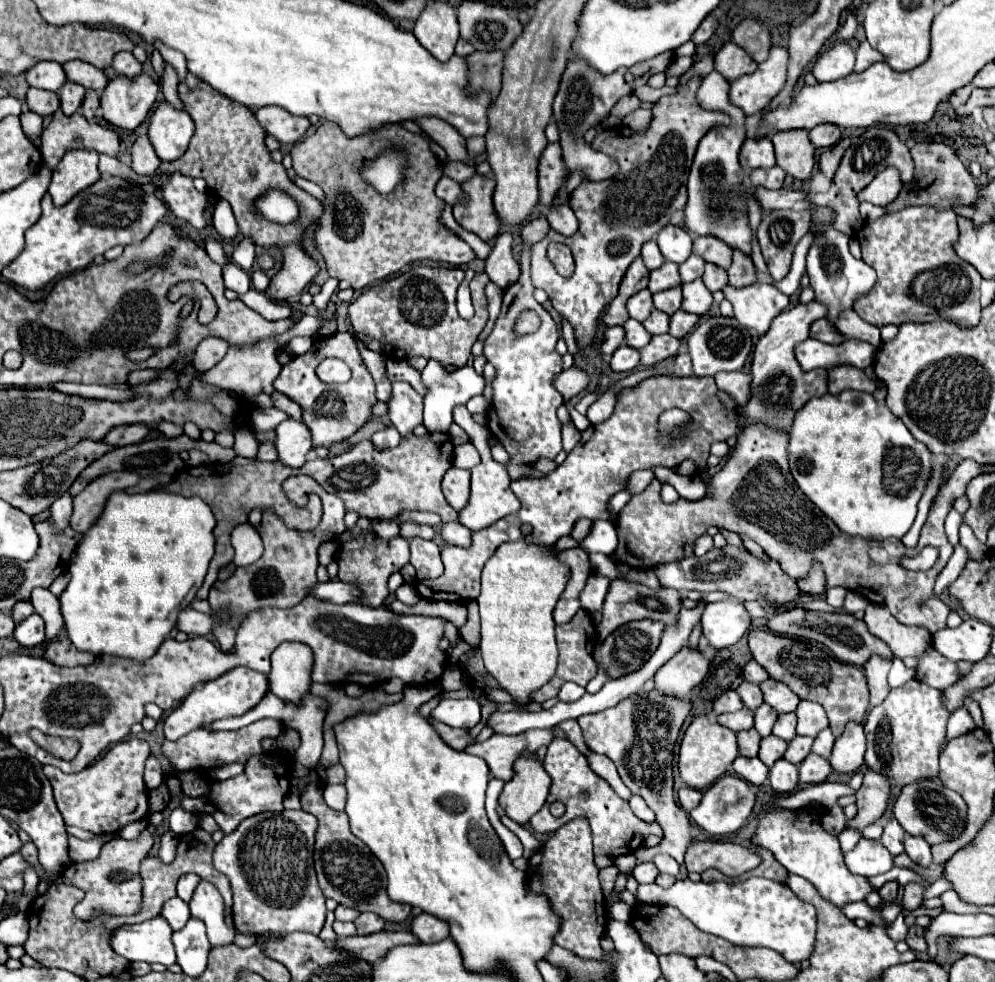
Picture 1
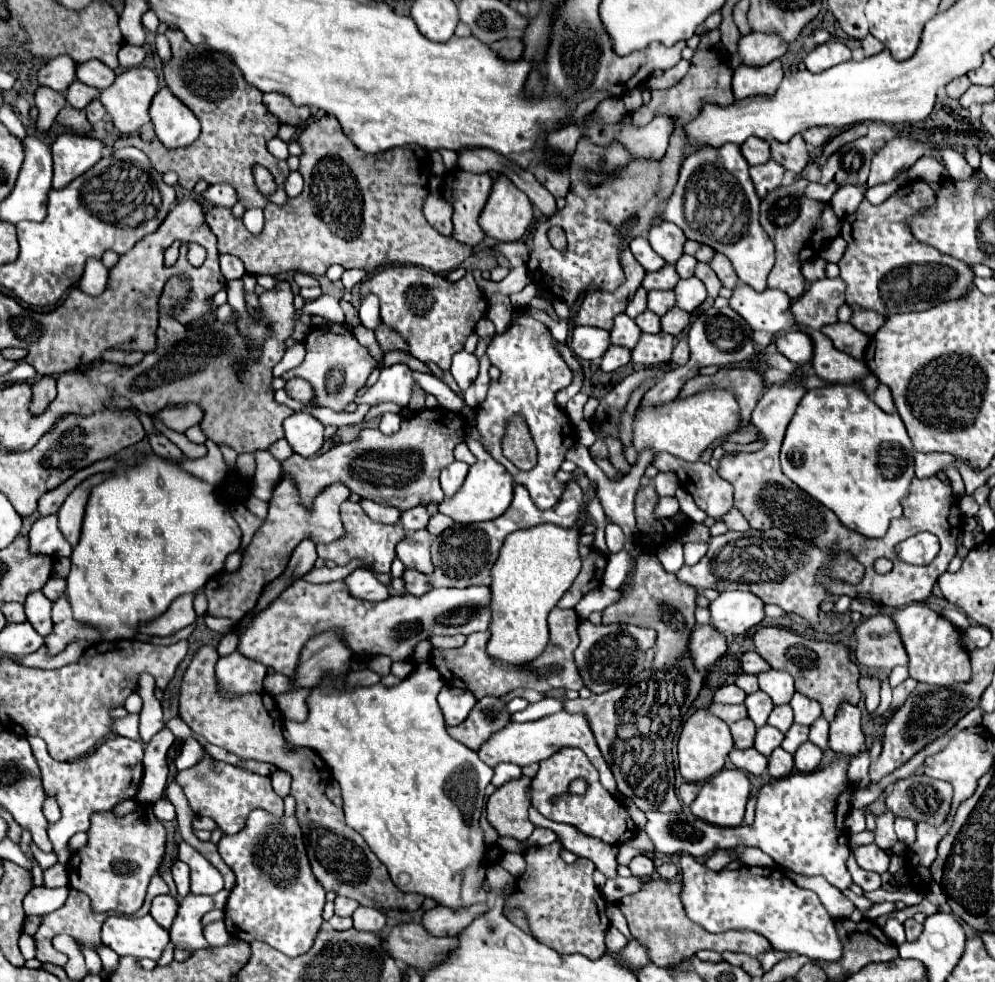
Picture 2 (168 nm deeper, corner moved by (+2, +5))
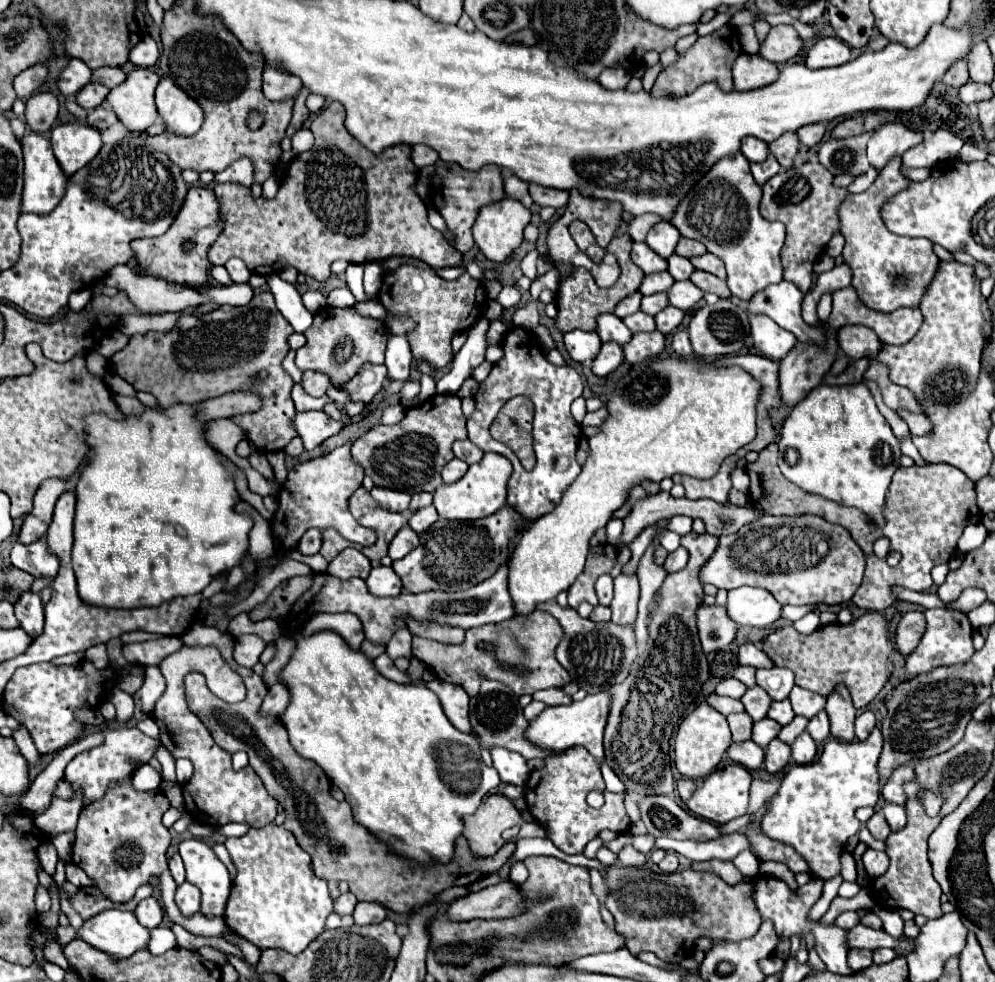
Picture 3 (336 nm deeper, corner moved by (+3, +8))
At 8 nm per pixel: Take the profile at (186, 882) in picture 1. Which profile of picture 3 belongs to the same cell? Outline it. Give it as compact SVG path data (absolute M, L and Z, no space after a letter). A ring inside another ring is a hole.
M173 854L171 860L169 860L169 870L171 870L171 876L177 884L183 884L185 882L185 868L183 868L183 860L179 854Z

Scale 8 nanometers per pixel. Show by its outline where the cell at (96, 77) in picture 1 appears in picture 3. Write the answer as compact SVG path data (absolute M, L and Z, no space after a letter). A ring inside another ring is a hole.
M97 68L93 70L93 82L99 82L107 88L115 88L121 84L121 80L125 80L127 74L121 68Z

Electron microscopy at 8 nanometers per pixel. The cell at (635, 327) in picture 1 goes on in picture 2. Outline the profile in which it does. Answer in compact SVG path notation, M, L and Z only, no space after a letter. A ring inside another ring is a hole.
M618 315L618 319L614 319L614 327L610 331L610 341L612 341L612 345L622 345L622 347L634 349L640 335L642 335L642 331L634 323L634 319L630 319L628 315Z

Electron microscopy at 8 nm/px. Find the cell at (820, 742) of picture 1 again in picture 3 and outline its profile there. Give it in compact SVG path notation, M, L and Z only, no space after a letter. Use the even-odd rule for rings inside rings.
M825 710L817 712L817 716L813 716L809 720L807 732L811 734L811 738L815 742L823 742L823 740L827 740L831 736L831 732L829 732L829 718L827 718L827 712Z

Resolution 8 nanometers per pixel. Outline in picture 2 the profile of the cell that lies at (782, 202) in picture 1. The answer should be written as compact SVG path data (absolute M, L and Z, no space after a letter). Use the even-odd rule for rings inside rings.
M808 183L806 187L806 197L808 199L814 199L814 201L822 201L822 203L828 203L830 197L836 193L838 185L830 183L830 185L822 185L822 183Z

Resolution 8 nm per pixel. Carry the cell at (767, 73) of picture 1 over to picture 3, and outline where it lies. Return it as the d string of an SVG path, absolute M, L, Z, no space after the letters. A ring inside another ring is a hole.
M739 54L739 58L733 64L733 82L735 82L735 90L739 92L767 86L773 80L777 80L777 76L779 76L777 64L761 56Z

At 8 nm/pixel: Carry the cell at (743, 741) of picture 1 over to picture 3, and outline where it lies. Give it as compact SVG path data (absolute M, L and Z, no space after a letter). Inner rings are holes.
M739 712L739 714L729 714L727 716L731 734L733 734L733 742L743 742L743 740L751 740L751 728L753 728L753 720L751 716L747 716L747 712Z

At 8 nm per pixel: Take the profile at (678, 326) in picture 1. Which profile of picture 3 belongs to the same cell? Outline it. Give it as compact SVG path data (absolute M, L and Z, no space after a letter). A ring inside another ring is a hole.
M667 306L665 310L661 310L659 314L655 314L655 322L657 322L657 330L661 334L669 334L673 332L683 320L683 312L679 308L673 308L673 306Z

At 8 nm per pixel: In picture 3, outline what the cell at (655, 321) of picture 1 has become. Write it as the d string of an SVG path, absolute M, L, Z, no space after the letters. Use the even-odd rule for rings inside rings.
M635 312L631 316L625 316L623 322L631 332L653 332L655 330L653 316L649 316L645 312Z

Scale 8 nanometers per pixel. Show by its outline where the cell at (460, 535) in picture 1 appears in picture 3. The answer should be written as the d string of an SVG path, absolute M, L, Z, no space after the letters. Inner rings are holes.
M425 506L425 508L419 508L417 512L413 512L413 514L409 516L409 526L411 526L417 534L421 534L421 532L423 532L425 528L429 528L437 518L439 518L437 510L435 510L433 506Z

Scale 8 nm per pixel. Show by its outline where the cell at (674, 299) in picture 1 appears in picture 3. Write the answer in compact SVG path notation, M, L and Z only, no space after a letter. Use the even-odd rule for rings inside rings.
M651 294L651 296L645 296L643 300L641 300L641 312L645 312L645 314L651 314L651 316L655 316L657 312L661 312L663 308L667 308L669 306L669 302L667 302L667 294Z

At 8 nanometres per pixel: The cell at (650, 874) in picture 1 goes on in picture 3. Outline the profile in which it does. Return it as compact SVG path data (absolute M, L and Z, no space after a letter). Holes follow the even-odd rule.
M627 844L621 852L619 852L619 862L625 866L643 866L645 864L645 854L641 854L639 850L635 850L631 844Z

